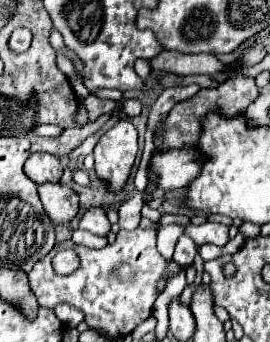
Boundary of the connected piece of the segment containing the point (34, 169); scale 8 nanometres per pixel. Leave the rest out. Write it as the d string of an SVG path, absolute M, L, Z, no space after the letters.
M31 154L25 162L25 174L39 186L45 182L59 182L63 168L53 154Z

